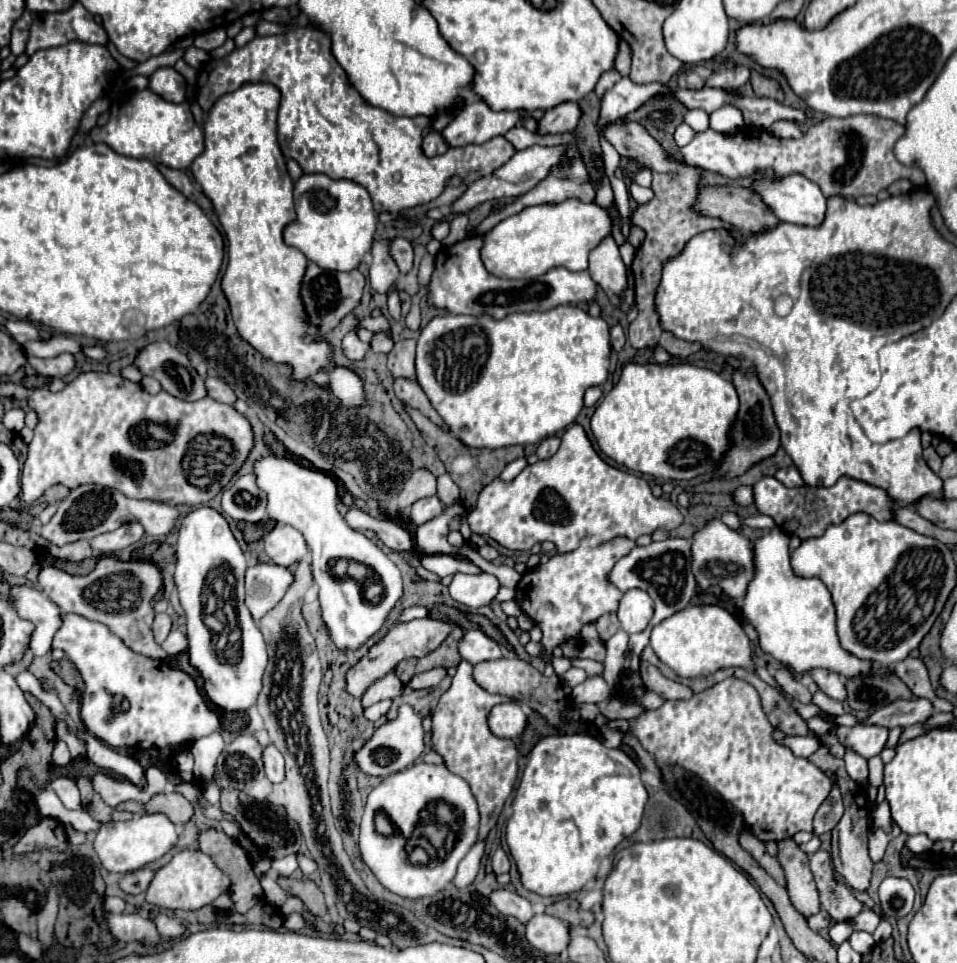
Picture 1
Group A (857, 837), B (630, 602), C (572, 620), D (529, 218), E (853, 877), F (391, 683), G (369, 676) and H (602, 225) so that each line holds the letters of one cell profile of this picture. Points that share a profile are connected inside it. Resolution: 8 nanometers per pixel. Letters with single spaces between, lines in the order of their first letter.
A E
B
C
D H
F
G

